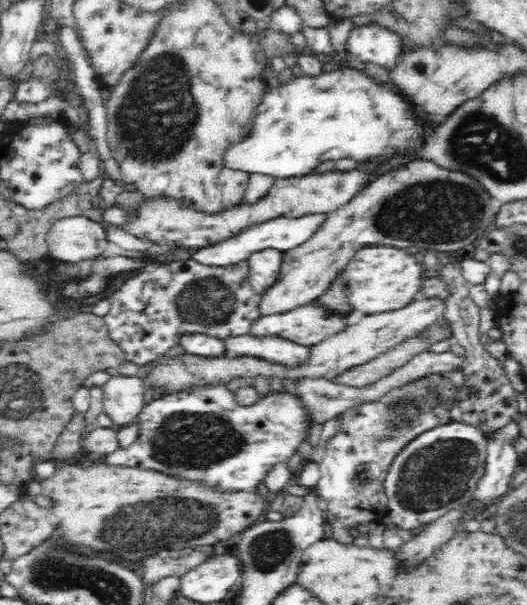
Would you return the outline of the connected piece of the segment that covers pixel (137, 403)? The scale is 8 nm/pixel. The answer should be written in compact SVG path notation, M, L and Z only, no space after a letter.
M111 376L102 385L102 411L113 423L114 429L134 425L136 417L144 408L149 390L144 378L137 376Z

